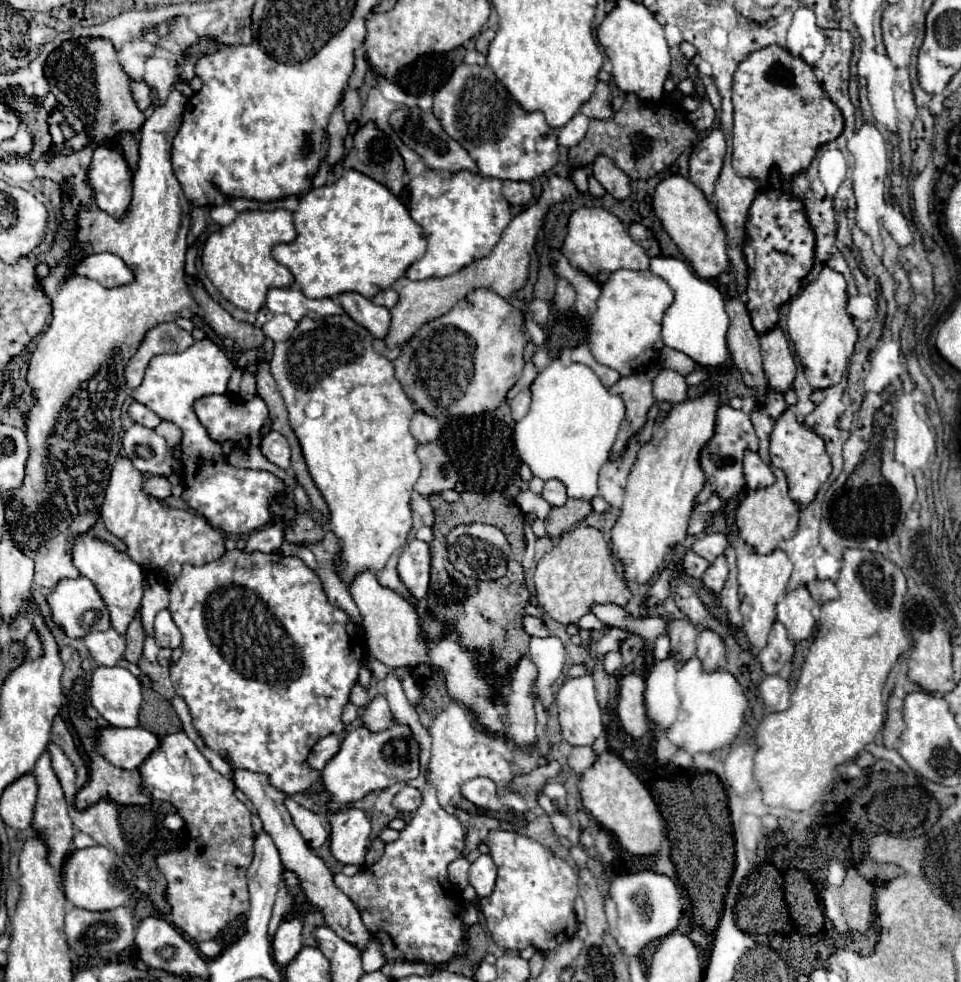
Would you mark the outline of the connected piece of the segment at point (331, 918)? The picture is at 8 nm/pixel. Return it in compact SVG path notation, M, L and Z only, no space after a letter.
M236 770L236 778L234 784L238 790L242 790L250 802L254 804L254 808L258 810L258 816L264 824L264 830L270 832L276 848L280 850L282 856L282 864L286 868L290 868L292 872L298 874L300 878L300 886L308 898L308 902L312 906L316 906L322 916L324 922L330 924L330 928L334 928L334 932L338 932L338 936L342 936L344 940L350 940L350 944L358 944L358 948L362 948L362 952L370 946L372 942L372 934L366 930L366 926L360 920L360 912L356 910L356 906L350 902L348 896L344 896L332 882L332 872L326 868L326 864L312 852L312 848L306 844L306 840L300 836L300 832L294 828L292 818L288 814L288 810L284 808L284 794L280 790L276 790L270 782L266 774L256 774L250 770Z

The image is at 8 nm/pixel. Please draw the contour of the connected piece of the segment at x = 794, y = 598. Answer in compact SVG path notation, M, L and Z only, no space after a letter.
M796 588L778 602L776 606L778 620L786 626L792 642L806 640L814 632L816 620L812 608L814 608L814 600L806 588Z

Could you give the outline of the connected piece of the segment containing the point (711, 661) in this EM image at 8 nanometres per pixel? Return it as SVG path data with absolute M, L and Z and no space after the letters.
M712 630L700 632L696 640L696 656L702 660L702 668L706 668L706 672L714 672L714 668L726 668L724 642Z

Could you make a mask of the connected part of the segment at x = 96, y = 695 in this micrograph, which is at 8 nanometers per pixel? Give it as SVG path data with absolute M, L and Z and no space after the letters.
M98 666L92 672L92 686L90 686L90 700L92 706L108 720L110 726L116 728L136 728L138 726L138 708L142 704L142 684L140 680L120 666Z

